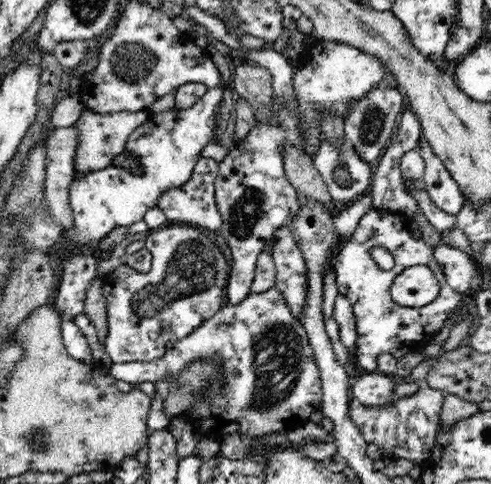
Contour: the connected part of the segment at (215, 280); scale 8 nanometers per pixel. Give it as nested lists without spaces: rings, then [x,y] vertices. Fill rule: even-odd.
[[[168,223],[151,230],[144,239],[131,242],[125,254],[136,254],[142,248],[152,254],[148,272],[136,271],[124,263],[100,279],[108,322],[103,346],[113,364],[152,362],[162,358],[174,348],[177,340],[188,336],[226,304],[228,260],[218,245],[198,229]]]

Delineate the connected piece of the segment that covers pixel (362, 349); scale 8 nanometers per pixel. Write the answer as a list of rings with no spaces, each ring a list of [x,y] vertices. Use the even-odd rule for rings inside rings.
[[[372,208],[367,211],[359,220],[356,230],[349,238],[348,242],[339,250],[335,256],[335,281],[339,294],[343,294],[350,302],[353,313],[356,317],[356,330],[358,338],[356,340],[356,364],[366,369],[368,374],[377,372],[377,358],[379,354],[390,353],[396,359],[402,359],[406,354],[414,352],[422,352],[424,344],[434,338],[434,335],[444,326],[444,322],[448,318],[448,314],[452,310],[457,310],[460,304],[461,293],[456,292],[452,287],[448,286],[446,277],[437,263],[436,257],[433,255],[433,249],[424,241],[418,228],[418,225],[411,216],[399,214],[398,212],[389,211],[388,209]],[[381,246],[387,248],[394,257],[395,265],[389,270],[381,270],[374,261],[374,257],[370,255],[370,250]],[[410,266],[427,266],[436,277],[440,290],[438,296],[428,304],[412,308],[400,306],[394,302],[390,292],[392,282],[398,274],[402,274],[402,270],[410,268]]]

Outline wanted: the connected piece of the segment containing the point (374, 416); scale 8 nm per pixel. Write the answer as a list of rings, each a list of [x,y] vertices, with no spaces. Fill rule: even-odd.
[[[422,385],[413,396],[404,396],[390,406],[364,406],[353,403],[348,417],[358,427],[368,446],[374,443],[391,459],[406,459],[419,464],[430,456],[431,444],[439,429],[444,392]]]

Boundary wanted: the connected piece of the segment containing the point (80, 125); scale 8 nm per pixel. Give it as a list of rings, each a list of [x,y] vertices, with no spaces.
[[[87,109],[82,111],[79,119],[73,124],[77,130],[78,145],[74,159],[74,177],[112,165],[114,158],[125,151],[129,134],[150,115],[148,111],[110,114],[98,114]]]

